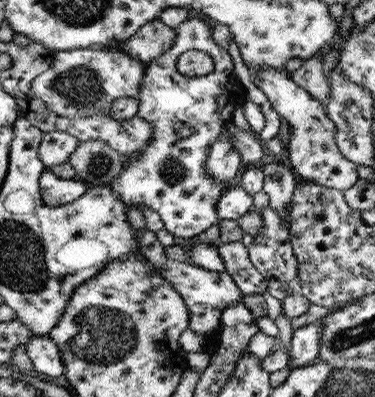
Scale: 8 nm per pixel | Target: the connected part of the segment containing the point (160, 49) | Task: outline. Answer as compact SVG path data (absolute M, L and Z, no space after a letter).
M159 18L140 28L135 36L127 39L122 45L125 52L149 66L156 58L160 58L163 52L174 46L174 42L176 29Z

